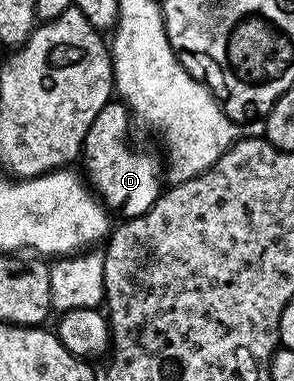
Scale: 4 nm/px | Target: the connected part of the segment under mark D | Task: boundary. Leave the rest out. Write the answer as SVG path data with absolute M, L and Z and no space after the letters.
M109 100L102 112L94 116L94 124L90 124L90 132L86 132L82 151L83 173L87 181L98 191L107 209L113 215L121 214L119 217L124 220L142 216L162 193L161 163L159 166L150 155L139 154L128 143L128 122L129 111L119 101Z

